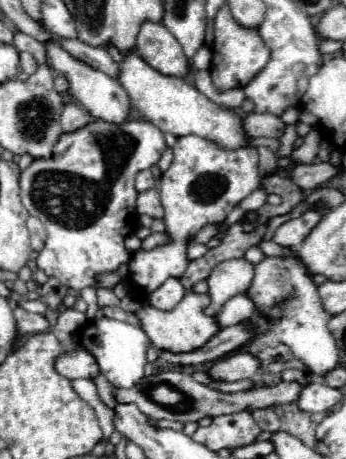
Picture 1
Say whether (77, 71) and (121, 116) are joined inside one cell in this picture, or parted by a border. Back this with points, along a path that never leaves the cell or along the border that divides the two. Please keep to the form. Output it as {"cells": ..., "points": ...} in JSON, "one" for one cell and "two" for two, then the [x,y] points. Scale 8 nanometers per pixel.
{"cells":"one","points":[[99,88]]}

